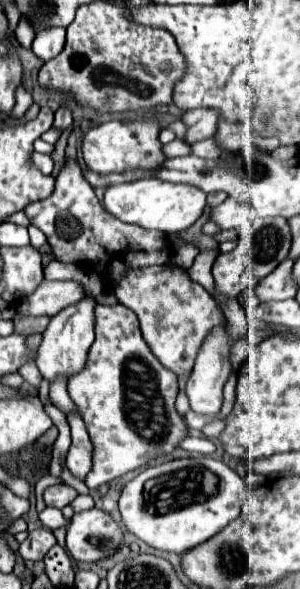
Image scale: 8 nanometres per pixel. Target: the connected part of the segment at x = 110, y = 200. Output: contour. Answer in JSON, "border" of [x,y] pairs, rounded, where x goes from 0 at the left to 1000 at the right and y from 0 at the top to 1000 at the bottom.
{"border":[[[520,304],[440,307],[427,314],[360,317],[347,328],[347,355],[413,379],[447,379],[480,389],[513,389],[533,396],[593,396],[627,389],[680,358],[687,328],[640,314],[580,314]]]}

